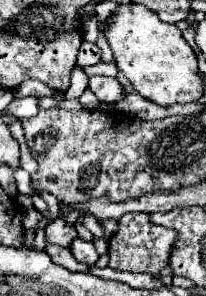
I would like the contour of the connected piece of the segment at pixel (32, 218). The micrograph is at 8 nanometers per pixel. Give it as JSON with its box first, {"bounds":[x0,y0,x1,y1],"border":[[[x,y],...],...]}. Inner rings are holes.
{"bounds":[22,207,42,231],"border":[[[30,207],[28,211],[24,211],[24,217],[22,217],[22,225],[24,225],[24,229],[26,231],[38,231],[38,223],[42,223],[42,217],[40,217],[40,213],[34,209],[34,207]]]}

